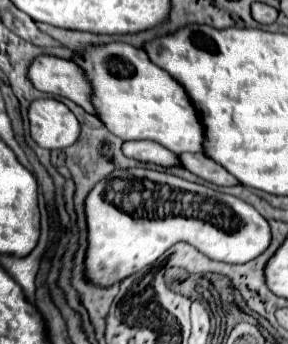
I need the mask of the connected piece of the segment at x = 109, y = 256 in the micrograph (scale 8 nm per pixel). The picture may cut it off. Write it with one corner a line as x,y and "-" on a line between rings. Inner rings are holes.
127,168
113,170
107,178
99,180
85,198
87,220
87,252
85,252
85,278
99,286
111,288
125,278
151,268
175,242
187,242
211,260
245,264
257,258
271,242
271,230
267,220
247,202
217,192
213,188
187,182
169,172
151,168

